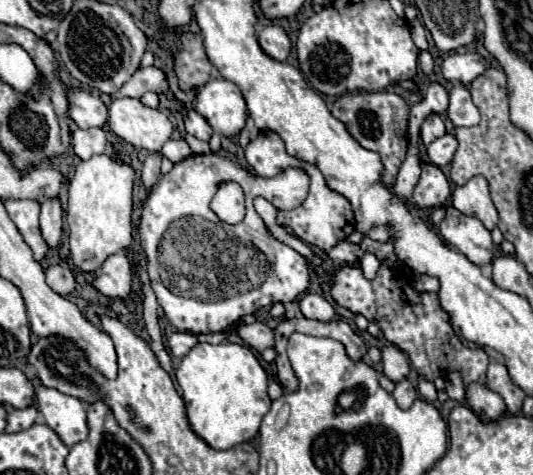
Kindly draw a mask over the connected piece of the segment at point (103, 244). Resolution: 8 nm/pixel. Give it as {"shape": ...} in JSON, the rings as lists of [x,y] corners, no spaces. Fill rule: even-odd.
{"shape":[[[101,153],[81,161],[75,175],[69,179],[67,223],[69,223],[69,249],[77,269],[93,273],[101,263],[131,245],[133,241],[133,186],[135,171],[131,165]]]}

